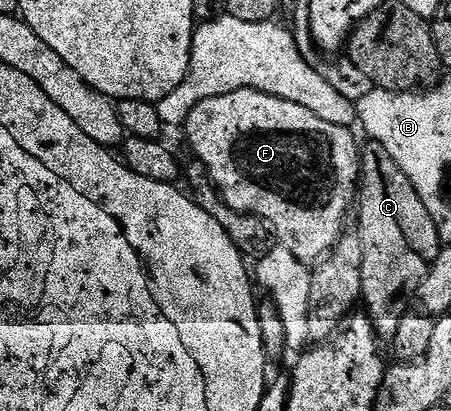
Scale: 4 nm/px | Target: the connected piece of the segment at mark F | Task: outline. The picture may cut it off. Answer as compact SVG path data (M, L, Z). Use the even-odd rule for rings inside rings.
M235 90L233 94L223 94L202 100L190 112L182 127L182 133L188 137L188 142L192 145L192 150L196 153L198 161L204 165L207 177L213 186L220 191L220 196L224 203L230 208L234 208L243 214L254 214L257 218L268 223L275 241L281 246L290 248L294 256L305 264L316 264L327 255L341 234L345 233L344 221L348 218L348 209L353 209L358 198L358 183L360 180L360 146L351 129L347 126L330 124L327 120L322 120L322 116L314 116L307 108L302 108L302 104L294 104L290 100L282 100L278 96L263 94L260 90Z

